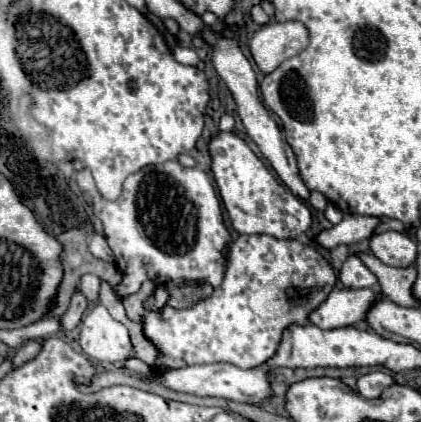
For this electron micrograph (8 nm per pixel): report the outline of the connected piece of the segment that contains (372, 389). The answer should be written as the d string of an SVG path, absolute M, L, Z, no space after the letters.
M374 371L374 373L368 373L368 375L362 375L358 379L358 393L366 399L376 399L382 395L382 391L386 387L390 387L394 381L388 373L384 371Z

